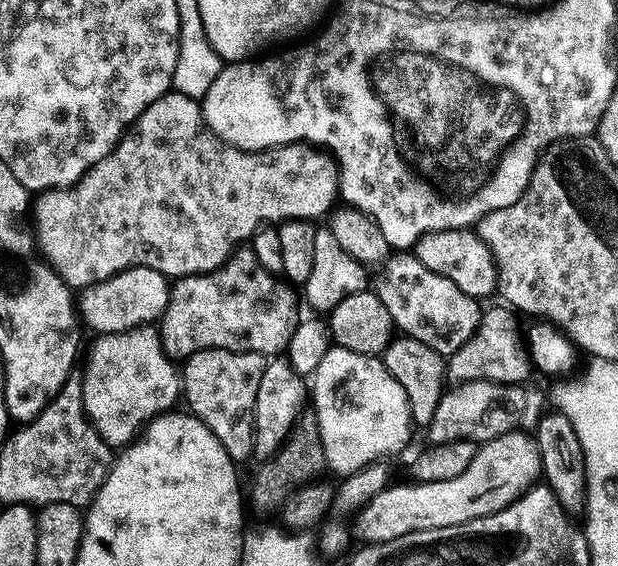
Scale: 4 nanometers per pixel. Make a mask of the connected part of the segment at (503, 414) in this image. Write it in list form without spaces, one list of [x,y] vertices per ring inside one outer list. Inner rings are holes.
[[[485,379],[449,387],[440,397],[438,410],[434,410],[434,418],[426,426],[427,443],[433,446],[455,440],[487,442],[495,436],[505,436],[508,432],[517,431],[521,427],[520,419],[524,416],[524,407],[528,404],[524,390],[514,384],[496,384],[493,380]]]

